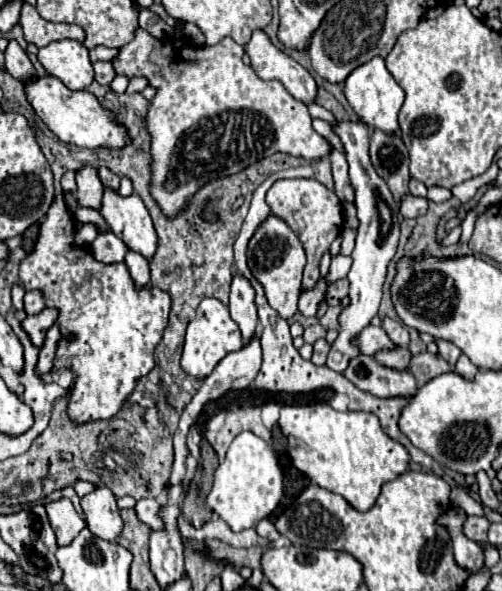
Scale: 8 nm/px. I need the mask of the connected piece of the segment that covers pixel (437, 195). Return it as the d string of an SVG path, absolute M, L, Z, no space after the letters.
M429 187L429 193L427 193L427 199L429 201L435 201L435 203L441 203L441 201L447 201L451 197L451 191L445 189L445 187Z

